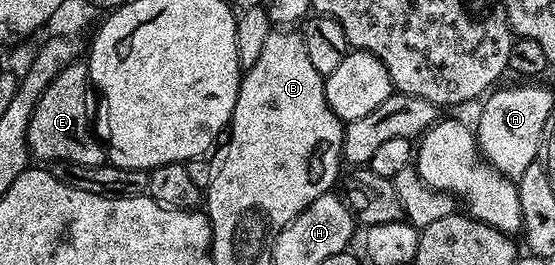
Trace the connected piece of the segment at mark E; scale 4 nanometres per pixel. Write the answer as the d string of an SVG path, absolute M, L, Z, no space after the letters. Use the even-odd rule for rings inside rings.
M84 61L68 62L49 81L43 96L39 96L29 121L29 152L34 159L42 158L45 164L60 160L84 166L100 166L106 161L106 147L100 137L97 139L93 135L93 114L89 111L89 94L91 95L89 67Z

